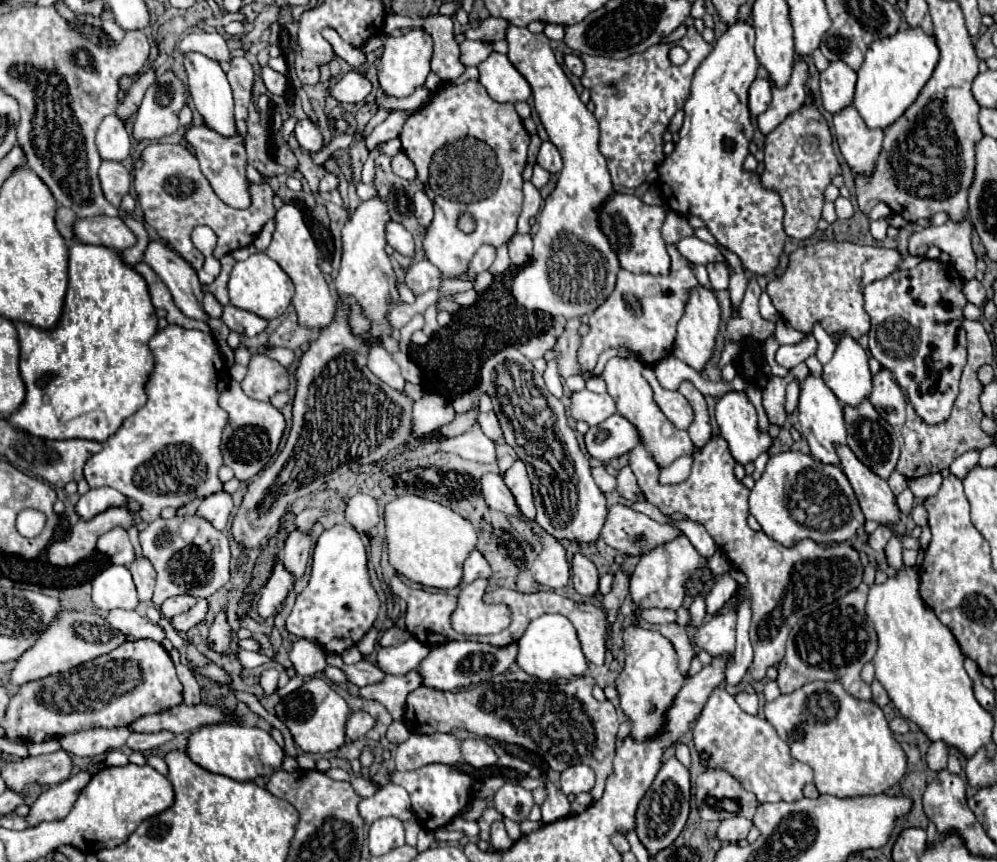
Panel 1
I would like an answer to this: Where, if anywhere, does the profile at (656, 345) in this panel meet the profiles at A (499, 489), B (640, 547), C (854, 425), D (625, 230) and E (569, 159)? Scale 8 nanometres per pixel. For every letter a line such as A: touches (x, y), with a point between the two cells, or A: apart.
A: apart
B: apart
C: apart
D: touches (653, 274)
E: touches (607, 297)

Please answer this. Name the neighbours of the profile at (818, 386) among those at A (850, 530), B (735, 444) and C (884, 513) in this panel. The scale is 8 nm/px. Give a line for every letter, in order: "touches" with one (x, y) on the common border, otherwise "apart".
A: touches (822, 462)
B: apart
C: touches (838, 454)

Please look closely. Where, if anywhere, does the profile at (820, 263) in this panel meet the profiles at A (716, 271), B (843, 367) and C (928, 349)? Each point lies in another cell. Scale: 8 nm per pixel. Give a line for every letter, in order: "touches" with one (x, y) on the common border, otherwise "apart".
A: apart
B: touches (847, 336)
C: touches (863, 298)

